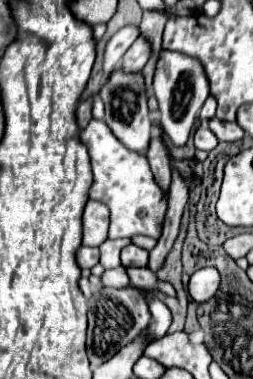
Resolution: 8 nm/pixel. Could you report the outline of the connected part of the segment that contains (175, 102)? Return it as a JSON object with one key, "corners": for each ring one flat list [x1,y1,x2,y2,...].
{"corners":[[161,49,155,75,153,75,153,93,159,101,163,131,171,137,175,145,185,145,185,141,189,139,191,127,195,125,195,119,199,115,199,109,209,95,209,81,201,61,197,61,195,57,189,57,187,53]]}

